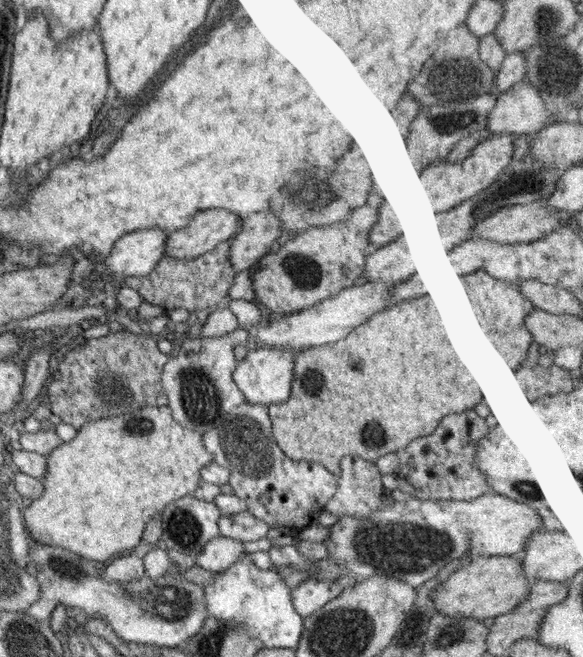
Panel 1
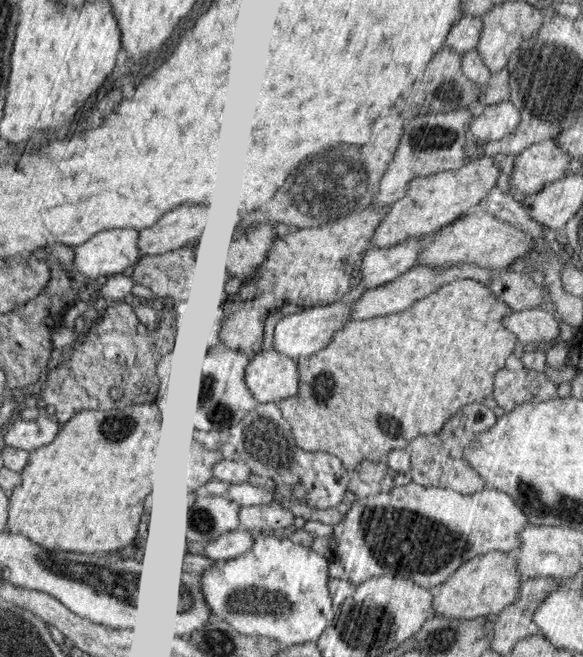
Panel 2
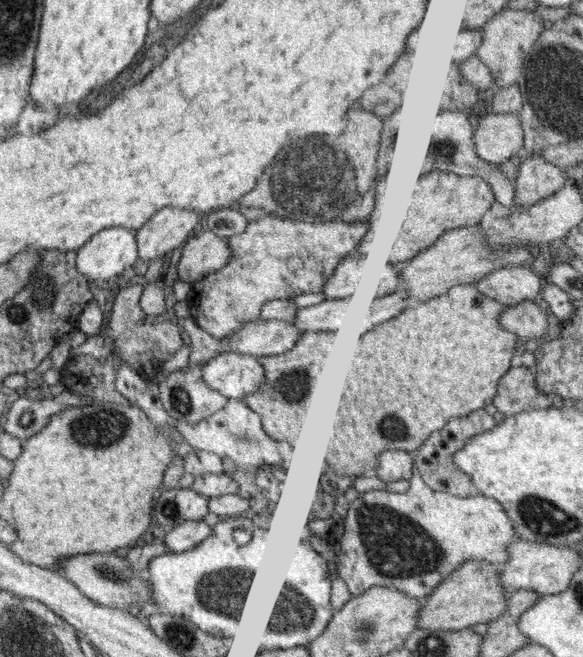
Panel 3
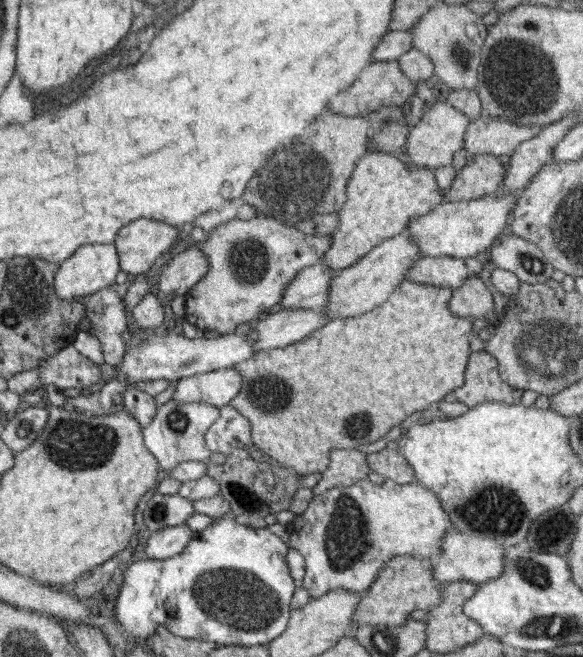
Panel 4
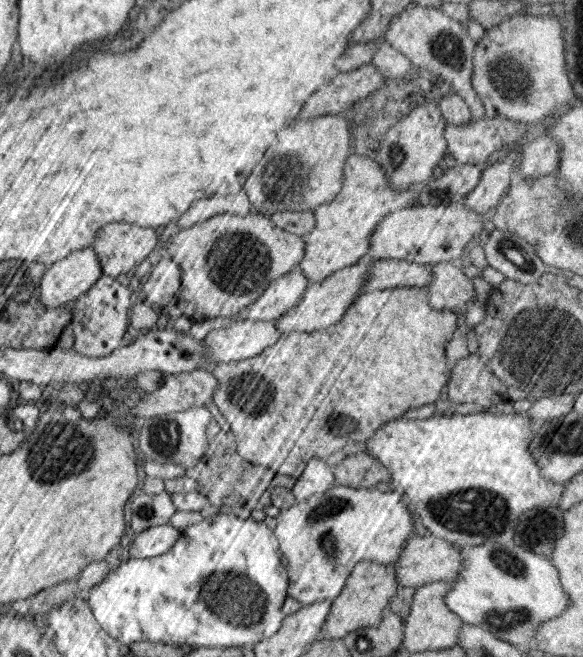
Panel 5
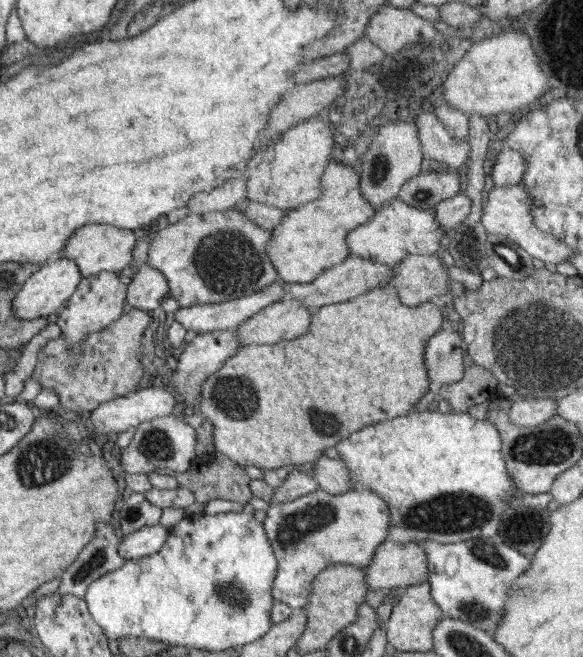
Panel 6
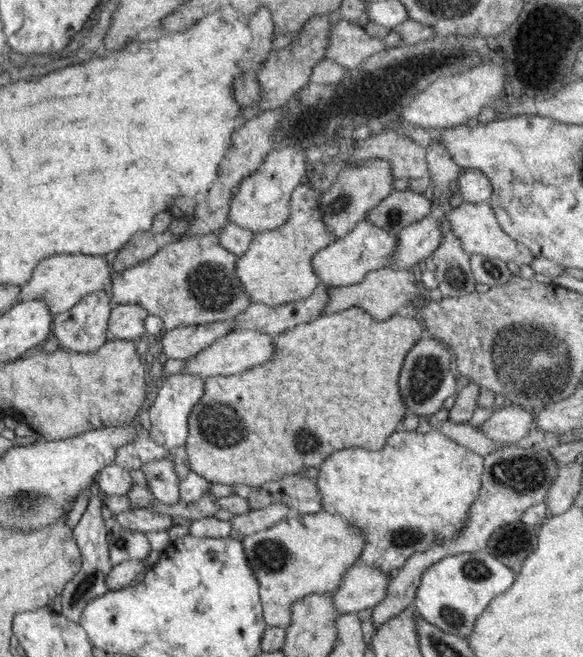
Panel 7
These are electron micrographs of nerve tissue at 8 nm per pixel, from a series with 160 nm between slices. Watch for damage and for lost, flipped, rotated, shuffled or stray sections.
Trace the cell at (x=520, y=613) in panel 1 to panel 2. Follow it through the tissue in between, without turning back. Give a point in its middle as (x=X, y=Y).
(x=510, y=626)

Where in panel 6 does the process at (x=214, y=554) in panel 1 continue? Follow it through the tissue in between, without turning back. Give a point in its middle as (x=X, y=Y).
(x=149, y=540)

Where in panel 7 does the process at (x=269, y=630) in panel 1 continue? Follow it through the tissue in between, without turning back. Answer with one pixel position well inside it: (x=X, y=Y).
(x=201, y=609)

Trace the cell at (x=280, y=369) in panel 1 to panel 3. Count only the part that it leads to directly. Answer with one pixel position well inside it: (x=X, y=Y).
(x=235, y=376)

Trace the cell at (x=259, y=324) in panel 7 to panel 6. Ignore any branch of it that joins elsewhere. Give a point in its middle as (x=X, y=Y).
(x=349, y=280)

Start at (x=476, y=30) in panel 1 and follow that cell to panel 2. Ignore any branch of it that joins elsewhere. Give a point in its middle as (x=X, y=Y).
(x=465, y=35)

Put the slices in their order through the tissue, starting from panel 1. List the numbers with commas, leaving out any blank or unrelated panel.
1, 2, 3, 4, 5, 6, 7

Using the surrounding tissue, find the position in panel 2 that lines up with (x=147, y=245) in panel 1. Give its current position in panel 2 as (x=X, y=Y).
(x=145, y=235)

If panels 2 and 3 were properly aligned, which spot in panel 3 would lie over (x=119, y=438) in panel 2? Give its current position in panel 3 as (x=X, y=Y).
(x=127, y=431)

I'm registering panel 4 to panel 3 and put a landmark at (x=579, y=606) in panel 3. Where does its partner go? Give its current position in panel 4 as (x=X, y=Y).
(x=549, y=593)

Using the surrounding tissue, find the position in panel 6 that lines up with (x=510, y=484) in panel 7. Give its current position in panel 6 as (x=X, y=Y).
(x=512, y=470)

